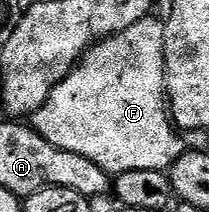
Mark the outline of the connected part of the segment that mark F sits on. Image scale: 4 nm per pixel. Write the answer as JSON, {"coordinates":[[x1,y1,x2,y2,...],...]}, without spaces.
{"coordinates":[[162,19,139,20,129,30,98,41,88,48,74,70,49,94,45,106,33,117,35,131,72,154,81,154,101,166,112,177,129,170,167,172,185,151,184,137,177,131,167,103,167,71,165,70,165,23]]}

